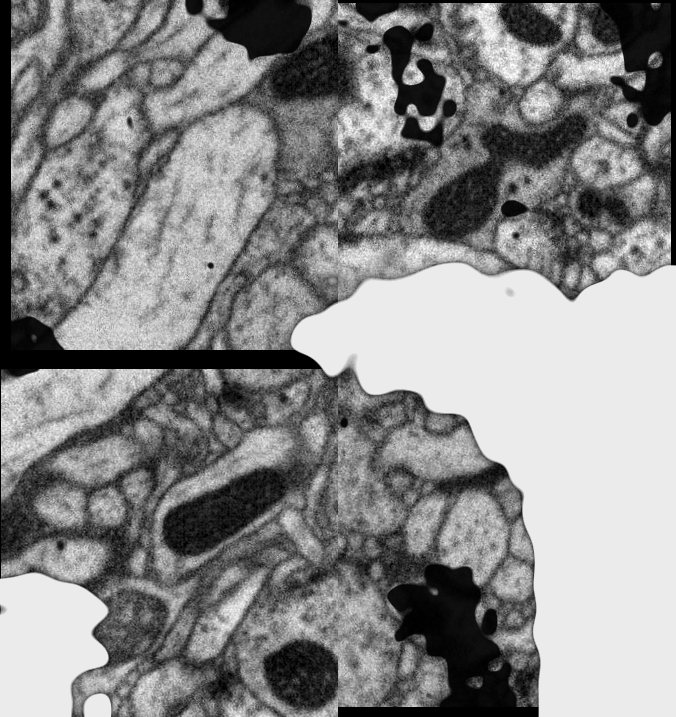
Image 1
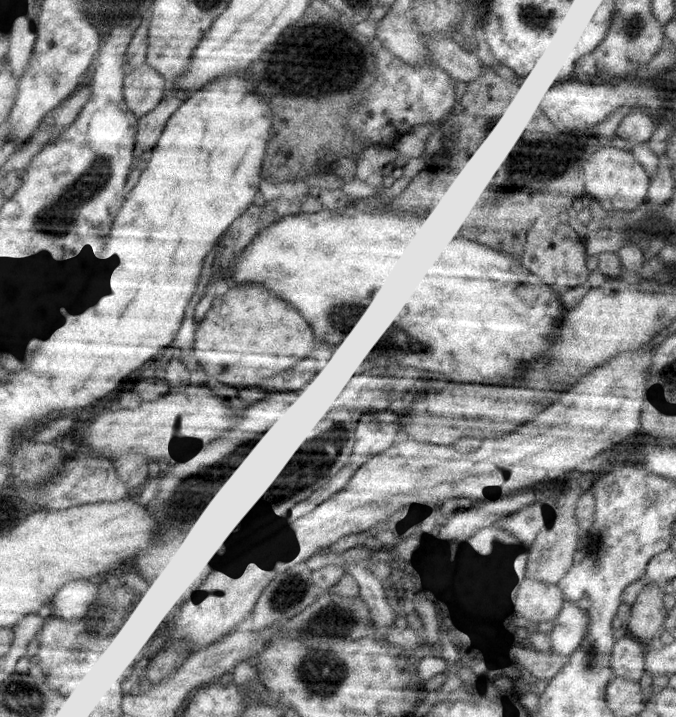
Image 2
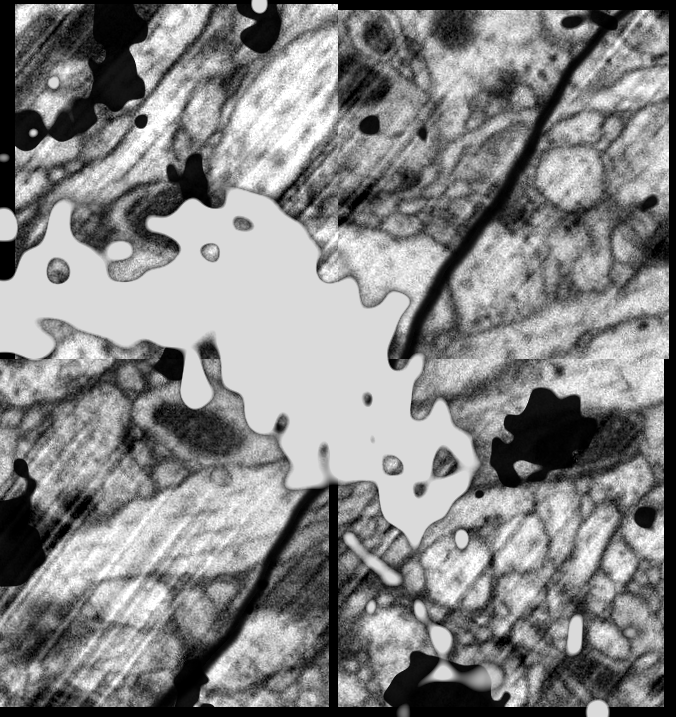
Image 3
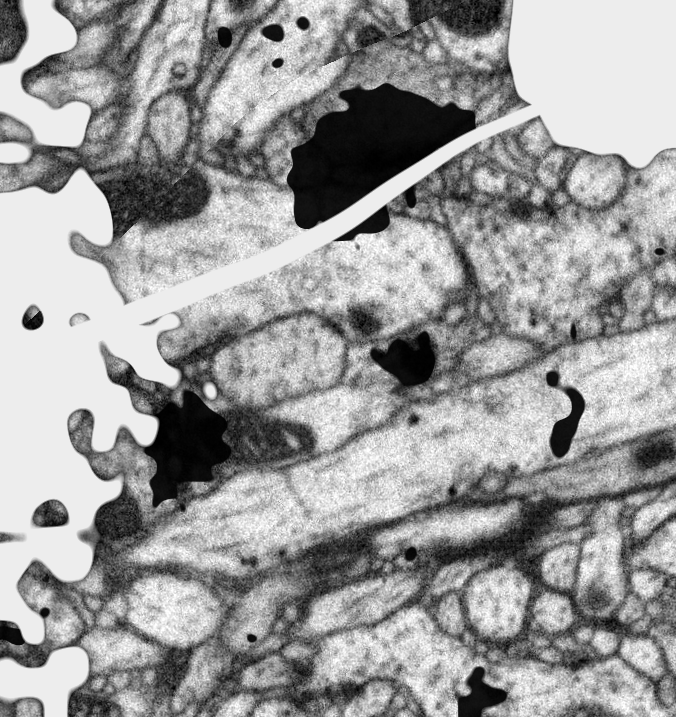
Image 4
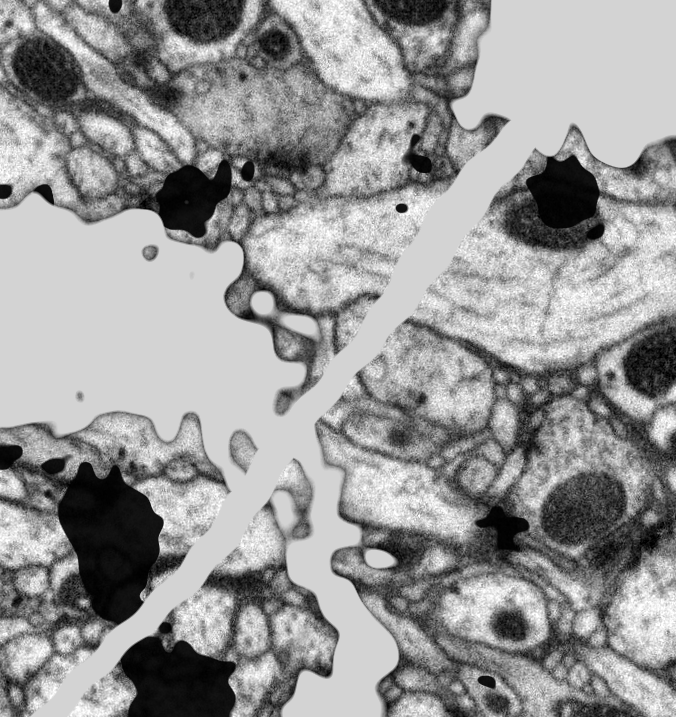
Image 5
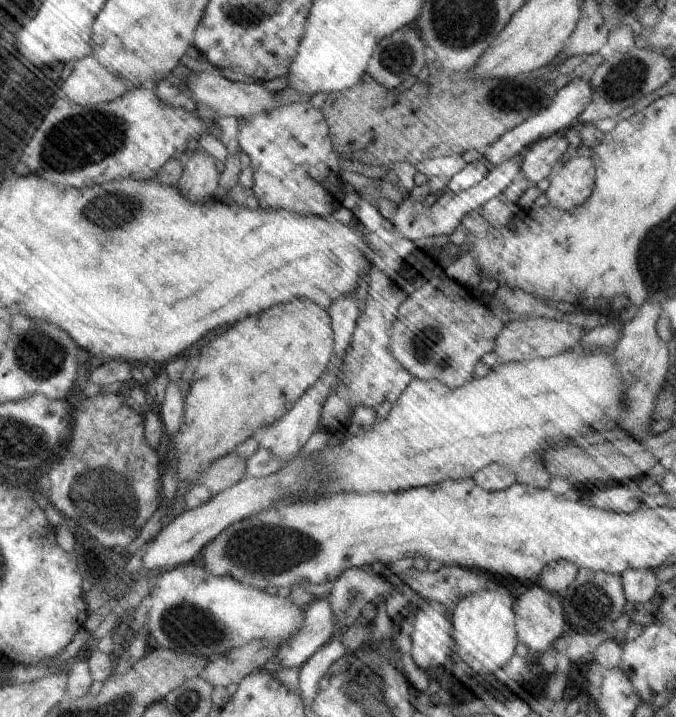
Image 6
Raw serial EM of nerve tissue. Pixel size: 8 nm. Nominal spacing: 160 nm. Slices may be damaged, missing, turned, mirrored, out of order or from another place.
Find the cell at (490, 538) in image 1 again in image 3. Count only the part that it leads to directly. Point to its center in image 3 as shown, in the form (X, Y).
(457, 570)

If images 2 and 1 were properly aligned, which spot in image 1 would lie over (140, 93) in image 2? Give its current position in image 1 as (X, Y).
(161, 91)

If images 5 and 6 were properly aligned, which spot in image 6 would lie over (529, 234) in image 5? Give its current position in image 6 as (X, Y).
(163, 219)

